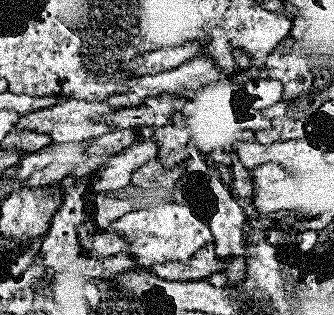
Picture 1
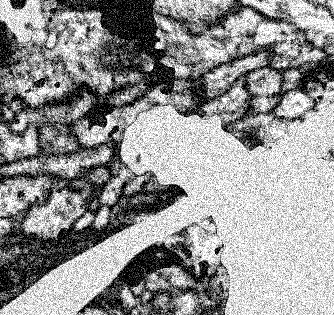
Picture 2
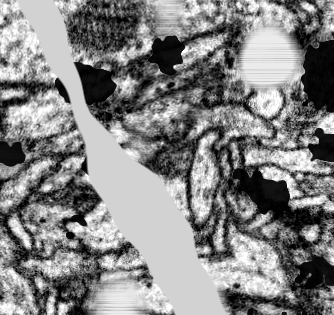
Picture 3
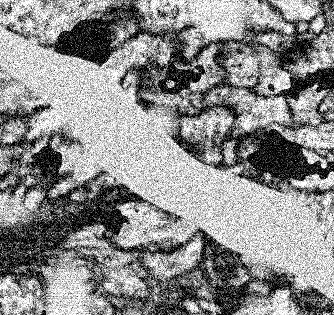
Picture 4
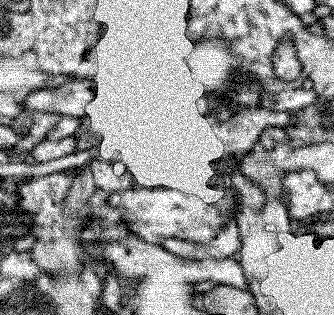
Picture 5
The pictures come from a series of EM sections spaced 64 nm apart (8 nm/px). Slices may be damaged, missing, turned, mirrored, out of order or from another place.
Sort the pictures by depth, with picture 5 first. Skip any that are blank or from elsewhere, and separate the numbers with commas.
5, 1, 3, 2, 4

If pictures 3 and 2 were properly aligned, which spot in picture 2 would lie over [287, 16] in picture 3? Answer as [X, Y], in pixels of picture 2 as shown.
[309, 49]

